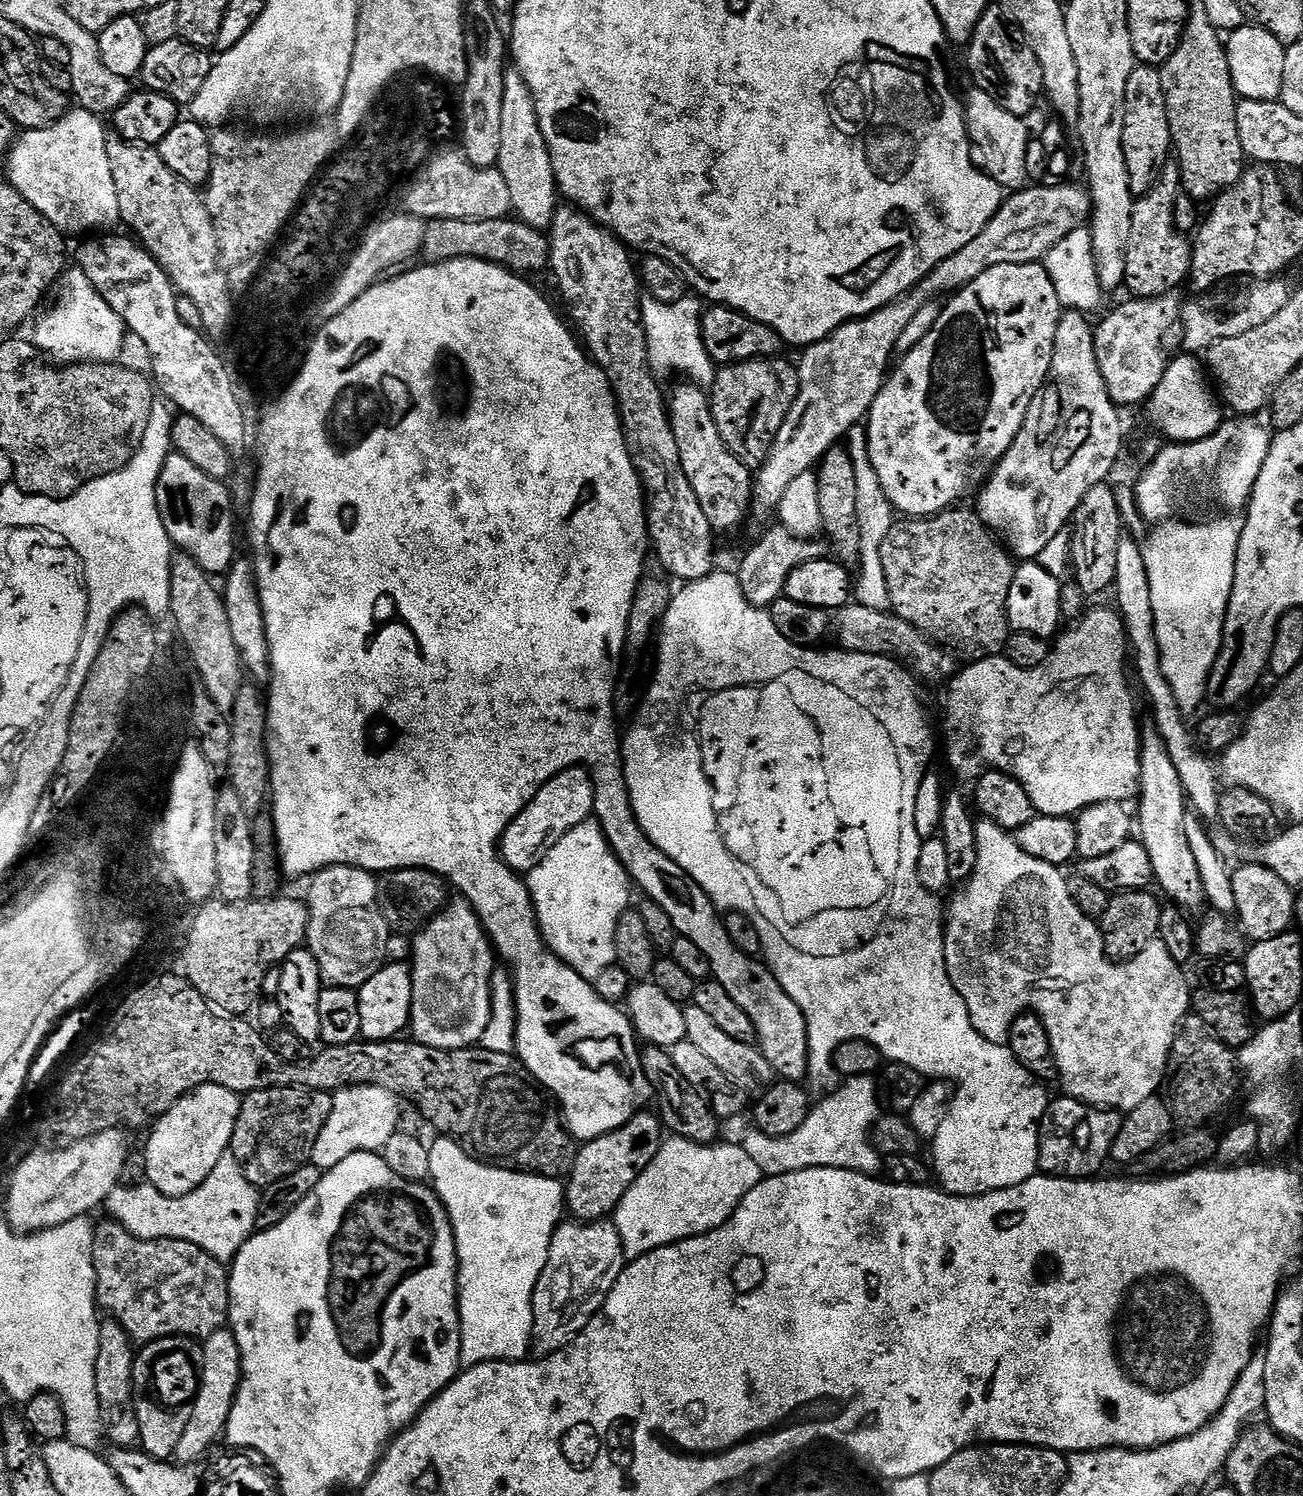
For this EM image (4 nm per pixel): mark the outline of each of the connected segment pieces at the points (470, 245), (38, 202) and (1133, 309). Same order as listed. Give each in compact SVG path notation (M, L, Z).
M519 218L470 222L469 220L427 221L422 241L422 256L428 262L445 260L485 260L517 274L540 272L549 267L549 237L543 231L523 224Z
M85 108L69 109L49 127L23 131L6 163L6 178L40 214L66 236L94 234L120 220L118 194L110 170L105 124Z
M1172 294L1155 300L1128 298L1100 325L1095 325L1096 361L1104 376L1104 385L1108 387L1110 398L1116 405L1143 405L1167 370L1170 355L1164 343L1171 338L1172 331L1178 328L1182 320L1182 304L1180 308L1176 298Z

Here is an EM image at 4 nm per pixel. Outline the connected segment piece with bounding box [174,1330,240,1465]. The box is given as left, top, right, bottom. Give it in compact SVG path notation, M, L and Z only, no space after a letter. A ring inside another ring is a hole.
M221 1330L210 1334L203 1341L204 1360L202 1356L202 1367L200 1368L200 1389L196 1395L196 1400L192 1403L192 1413L190 1422L186 1426L186 1434L182 1434L182 1439L178 1441L178 1450L174 1457L177 1464L200 1464L203 1456L207 1457L212 1449L216 1447L218 1441L225 1435L230 1410L236 1401L236 1395L240 1390L240 1350L238 1342L231 1330Z

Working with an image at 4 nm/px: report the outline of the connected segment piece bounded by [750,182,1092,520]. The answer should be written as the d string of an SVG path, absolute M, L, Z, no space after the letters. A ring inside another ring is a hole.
M1056 182L1051 186L1053 188L1025 186L1013 191L978 238L966 242L966 246L934 266L932 273L907 296L871 312L863 320L843 324L822 342L803 349L804 357L798 360L796 401L790 406L790 414L786 414L786 422L782 422L782 430L778 430L778 438L774 438L768 460L754 476L750 509L753 517L764 520L771 512L773 515L779 509L790 482L813 471L825 454L837 447L855 424L867 417L893 363L898 334L906 330L907 324L924 304L940 298L936 296L947 297L959 292L974 282L978 274L986 274L986 270L994 266L1043 261L1044 255L1058 246L1062 238L1089 223L1092 197L1083 187L1071 188L1068 182Z

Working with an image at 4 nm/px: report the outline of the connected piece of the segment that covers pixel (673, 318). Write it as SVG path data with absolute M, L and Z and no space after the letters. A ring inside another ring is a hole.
M651 298L640 301L640 316L644 320L644 333L648 343L648 362L653 372L685 372L685 377L696 382L711 381L714 365L708 356L704 339L700 333L701 301L685 298L673 304L663 304Z

